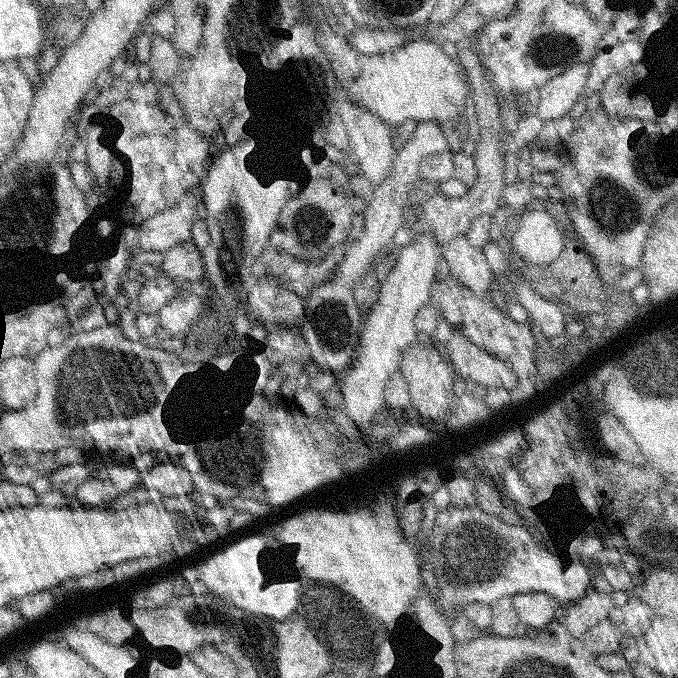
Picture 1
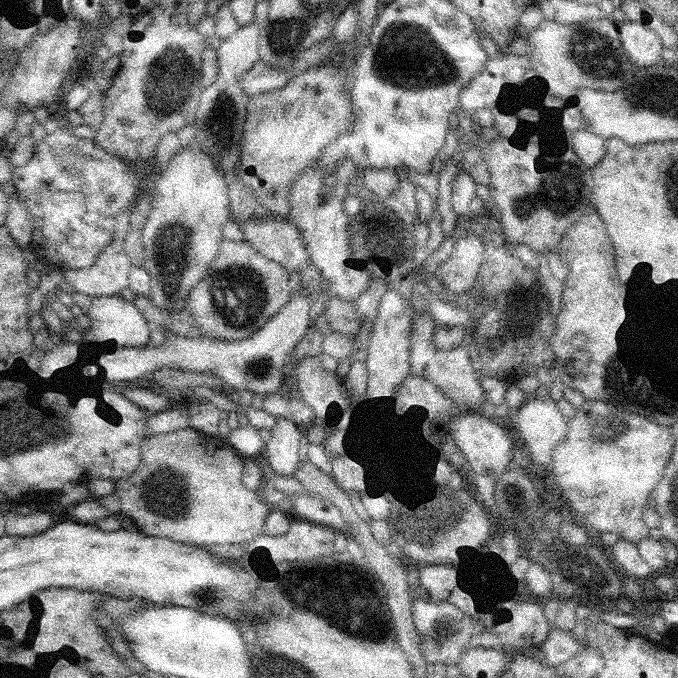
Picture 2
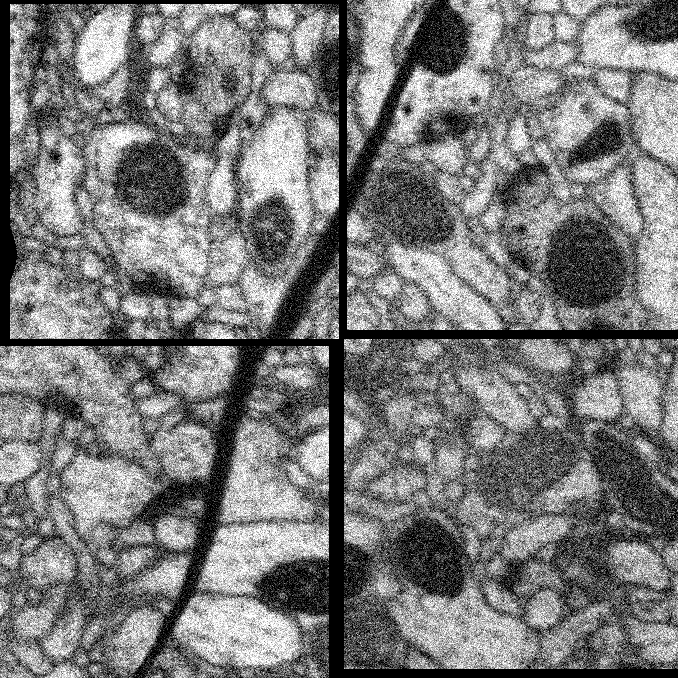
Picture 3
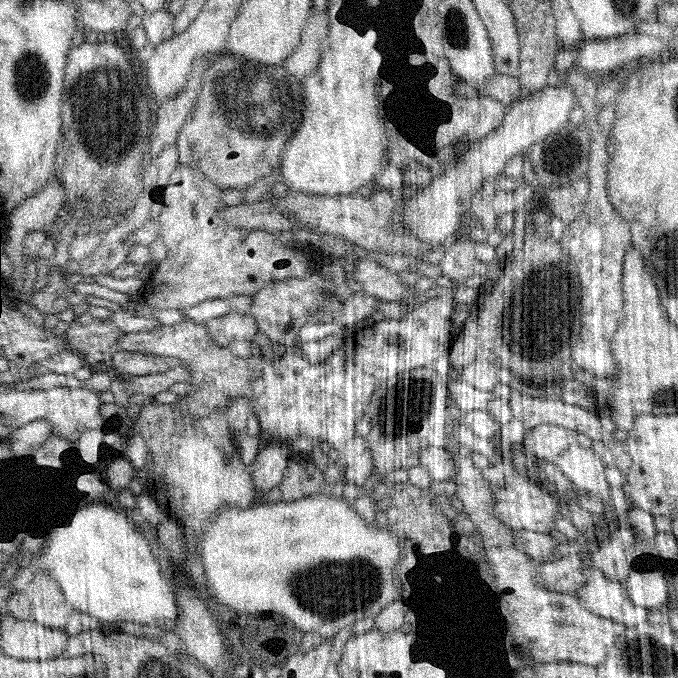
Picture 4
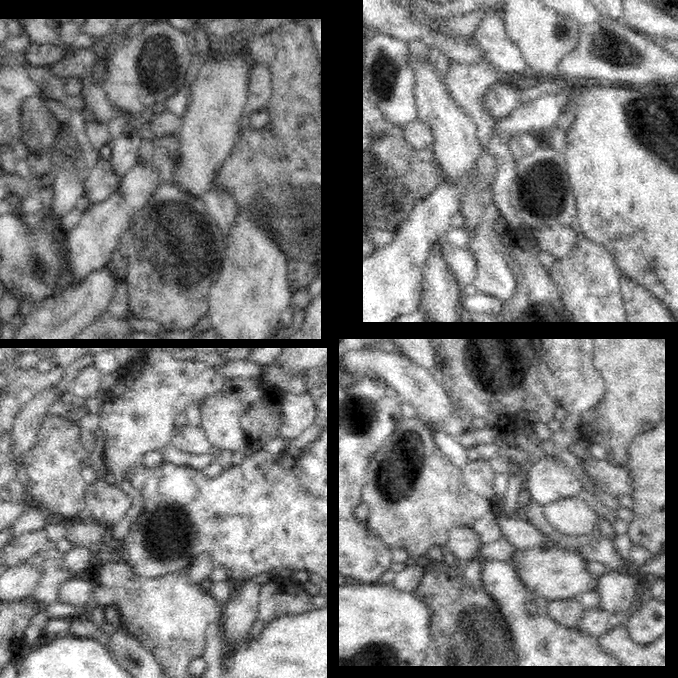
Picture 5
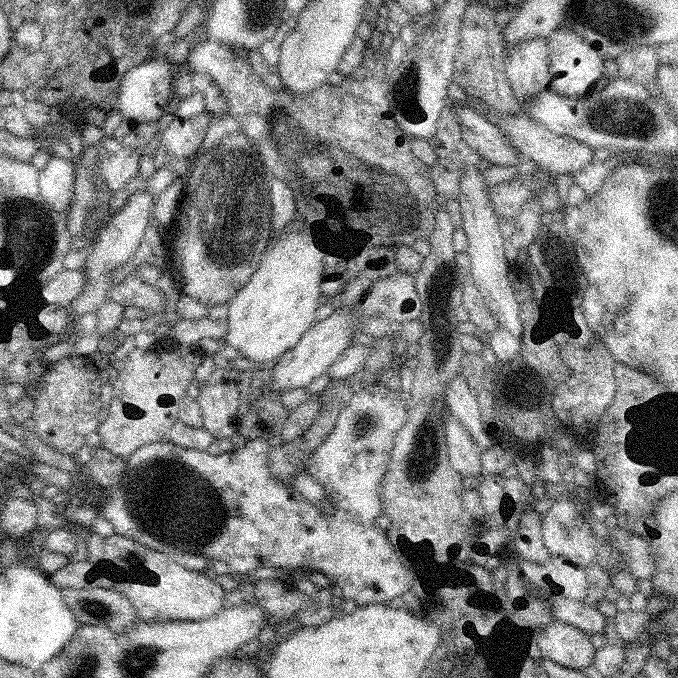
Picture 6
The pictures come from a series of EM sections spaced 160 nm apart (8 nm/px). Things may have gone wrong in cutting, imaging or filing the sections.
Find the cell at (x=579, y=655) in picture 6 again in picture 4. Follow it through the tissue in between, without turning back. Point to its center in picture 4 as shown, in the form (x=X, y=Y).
(x=525, y=507)

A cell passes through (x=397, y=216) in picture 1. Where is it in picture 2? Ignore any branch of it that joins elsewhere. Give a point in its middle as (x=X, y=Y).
(x=257, y=365)

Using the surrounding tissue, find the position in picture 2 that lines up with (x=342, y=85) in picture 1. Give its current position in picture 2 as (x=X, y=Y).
(x=260, y=120)

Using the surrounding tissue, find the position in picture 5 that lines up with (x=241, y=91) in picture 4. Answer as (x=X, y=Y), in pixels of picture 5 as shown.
(x=175, y=232)

